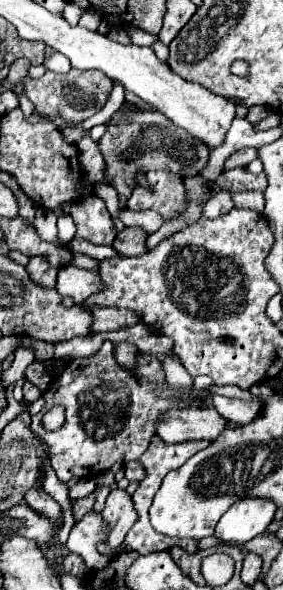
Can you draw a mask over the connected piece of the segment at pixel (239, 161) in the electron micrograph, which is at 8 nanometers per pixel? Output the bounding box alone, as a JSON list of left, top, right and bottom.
[224,148,258,170]

